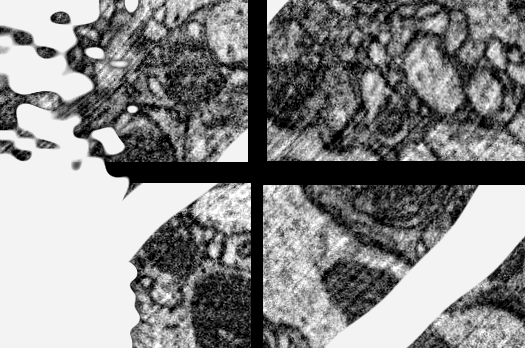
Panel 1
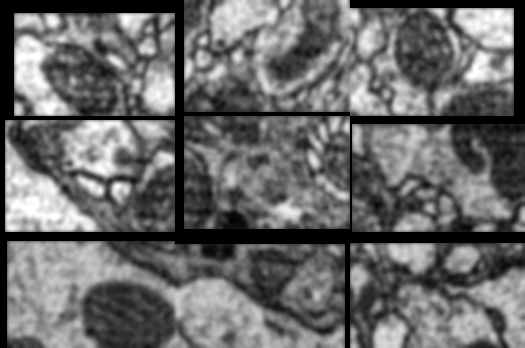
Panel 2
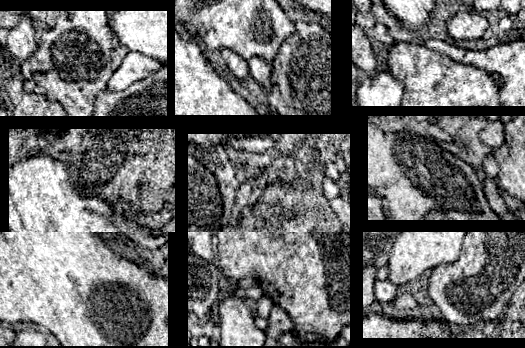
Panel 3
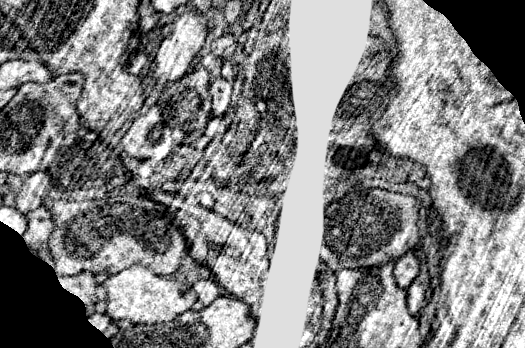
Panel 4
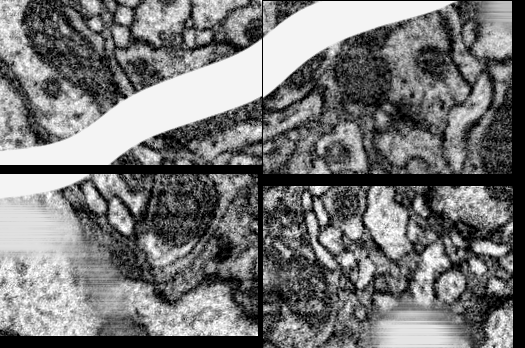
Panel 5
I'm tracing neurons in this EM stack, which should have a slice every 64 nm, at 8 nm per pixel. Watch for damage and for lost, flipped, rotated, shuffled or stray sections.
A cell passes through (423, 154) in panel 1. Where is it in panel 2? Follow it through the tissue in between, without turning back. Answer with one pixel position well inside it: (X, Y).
(388, 340)

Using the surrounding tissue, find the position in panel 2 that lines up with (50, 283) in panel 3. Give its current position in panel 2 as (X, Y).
(50, 295)

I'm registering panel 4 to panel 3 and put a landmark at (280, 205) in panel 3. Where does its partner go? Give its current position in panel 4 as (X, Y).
(256, 162)

